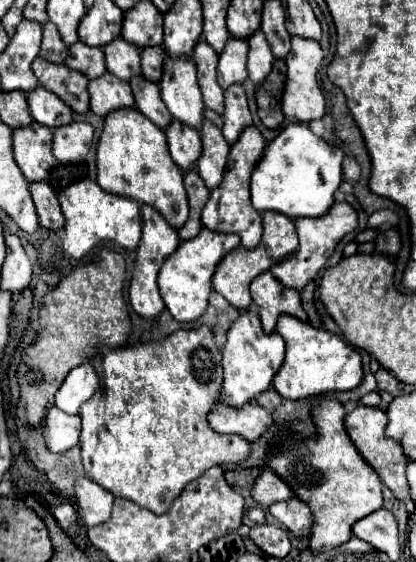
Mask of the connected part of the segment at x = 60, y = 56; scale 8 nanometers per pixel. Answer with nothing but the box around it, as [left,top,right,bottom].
[40,22,68,64]

